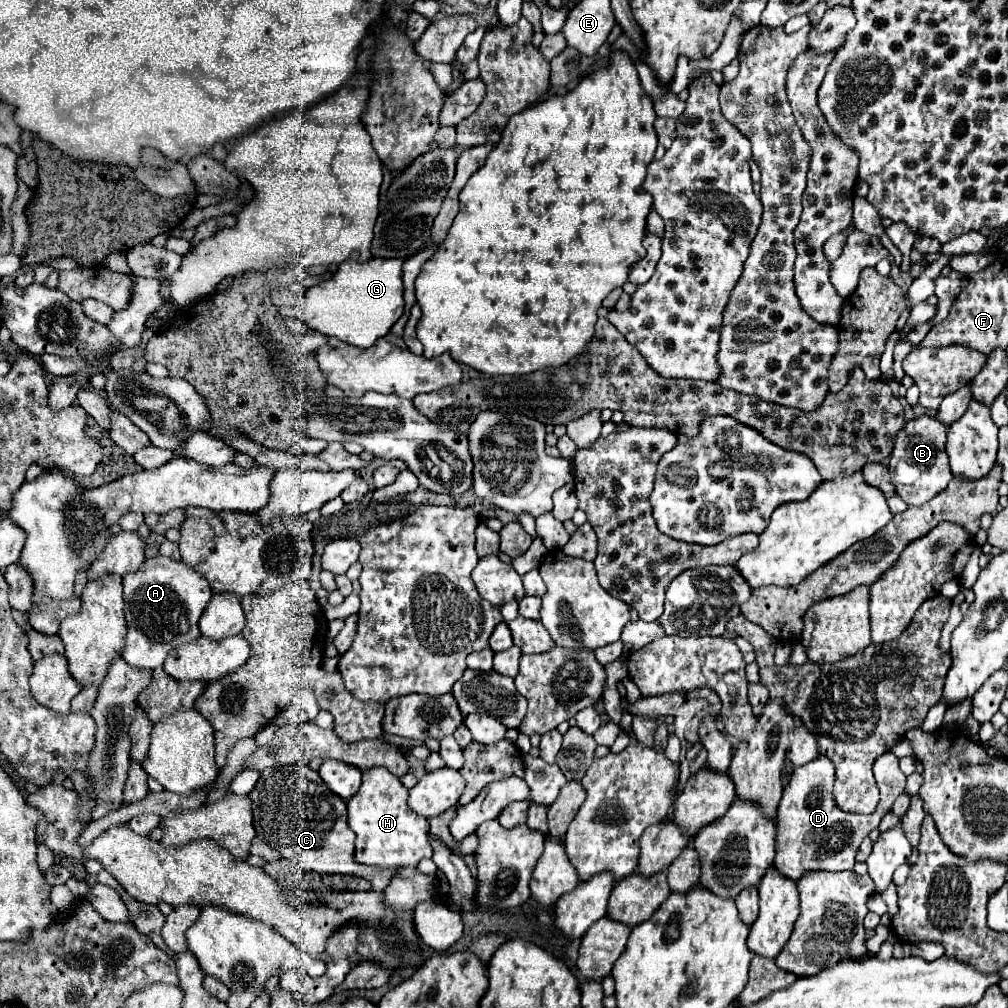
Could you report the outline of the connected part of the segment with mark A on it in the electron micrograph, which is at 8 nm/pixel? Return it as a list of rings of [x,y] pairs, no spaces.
[[[158,554],[142,562],[136,572],[124,576],[124,612],[126,612],[126,644],[122,658],[138,668],[158,668],[170,650],[200,636],[198,618],[204,612],[212,588],[208,580],[182,560],[168,560]]]

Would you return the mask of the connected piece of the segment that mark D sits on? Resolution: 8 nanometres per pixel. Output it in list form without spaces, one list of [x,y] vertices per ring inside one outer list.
[[[892,752],[878,756],[874,762],[874,778],[880,790],[878,808],[872,814],[846,812],[834,804],[834,764],[826,756],[798,766],[784,788],[778,806],[778,834],[774,866],[788,878],[798,880],[808,870],[852,870],[860,842],[880,824],[884,814],[892,808],[894,800],[906,788],[906,776],[898,768],[898,758]]]

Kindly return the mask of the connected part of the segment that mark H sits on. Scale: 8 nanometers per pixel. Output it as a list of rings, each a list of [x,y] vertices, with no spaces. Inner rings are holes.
[[[374,766],[362,772],[362,786],[348,800],[348,826],[356,834],[356,860],[360,864],[400,868],[418,866],[422,858],[432,858],[428,820],[410,810],[406,800],[408,788],[386,768]]]

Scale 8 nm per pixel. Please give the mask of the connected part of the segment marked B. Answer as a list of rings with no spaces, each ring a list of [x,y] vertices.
[[[920,414],[908,422],[904,422],[902,430],[894,438],[894,450],[890,456],[892,484],[896,486],[896,494],[912,506],[922,506],[932,496],[942,492],[948,482],[954,478],[948,456],[946,456],[946,432],[948,426],[940,422],[936,416]]]

